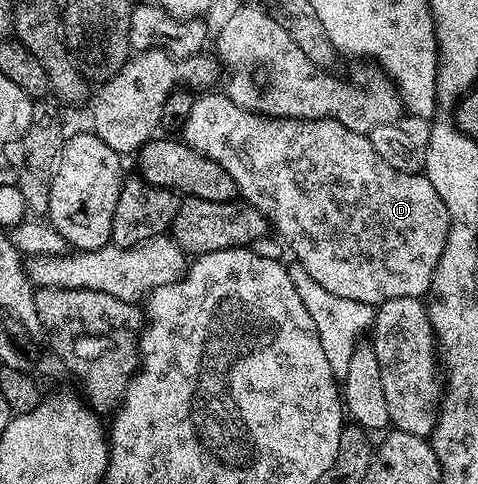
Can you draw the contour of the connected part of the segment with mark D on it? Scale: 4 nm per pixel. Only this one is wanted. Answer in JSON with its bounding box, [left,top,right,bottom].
[182,93,449,305]

